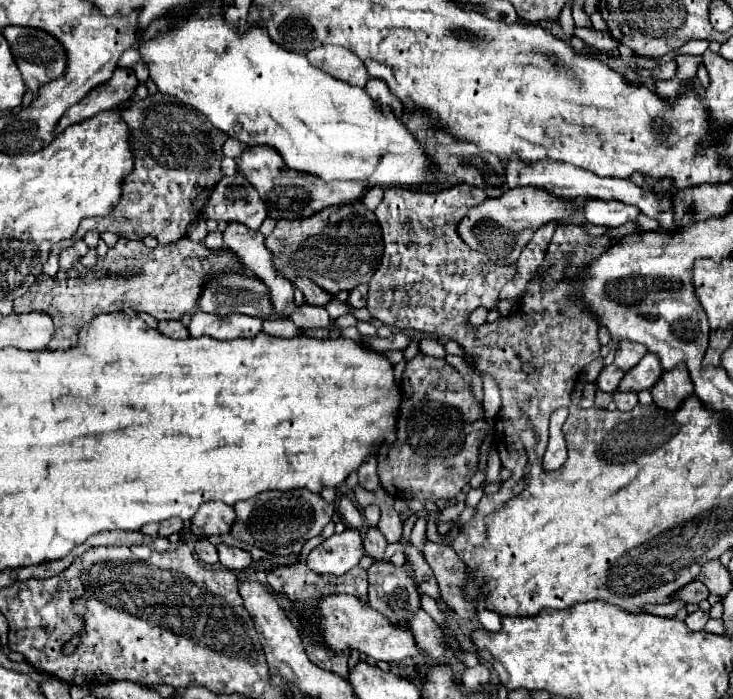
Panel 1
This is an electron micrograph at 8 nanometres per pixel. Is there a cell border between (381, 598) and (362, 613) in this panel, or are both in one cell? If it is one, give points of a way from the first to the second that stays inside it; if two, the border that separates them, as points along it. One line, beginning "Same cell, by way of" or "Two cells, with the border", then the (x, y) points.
Two cells, with the border (368, 602), (371, 608), (387, 616), (393, 624), (405, 627), (406, 629), (409, 628)

